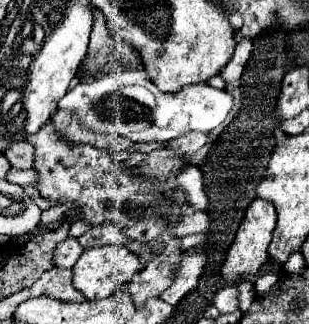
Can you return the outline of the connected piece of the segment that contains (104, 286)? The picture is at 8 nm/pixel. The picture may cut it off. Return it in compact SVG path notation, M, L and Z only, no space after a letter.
M103 245L87 249L81 255L81 261L73 267L73 283L87 299L107 299L117 293L125 283L133 279L133 275L141 269L139 257L131 253L125 245Z

